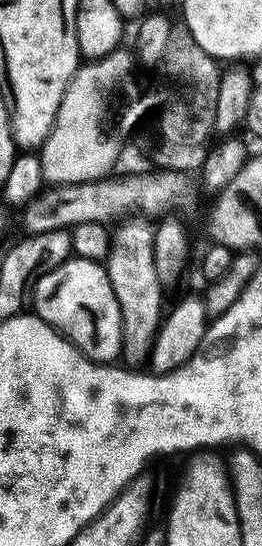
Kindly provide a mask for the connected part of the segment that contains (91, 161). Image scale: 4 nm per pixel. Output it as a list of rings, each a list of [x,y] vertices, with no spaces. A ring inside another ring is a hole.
[[[121,48],[105,58],[85,61],[66,88],[52,130],[38,150],[42,176],[49,187],[83,187],[113,173],[128,134],[127,120],[116,118],[112,111],[124,106],[124,89],[132,70],[132,60],[126,50]]]

